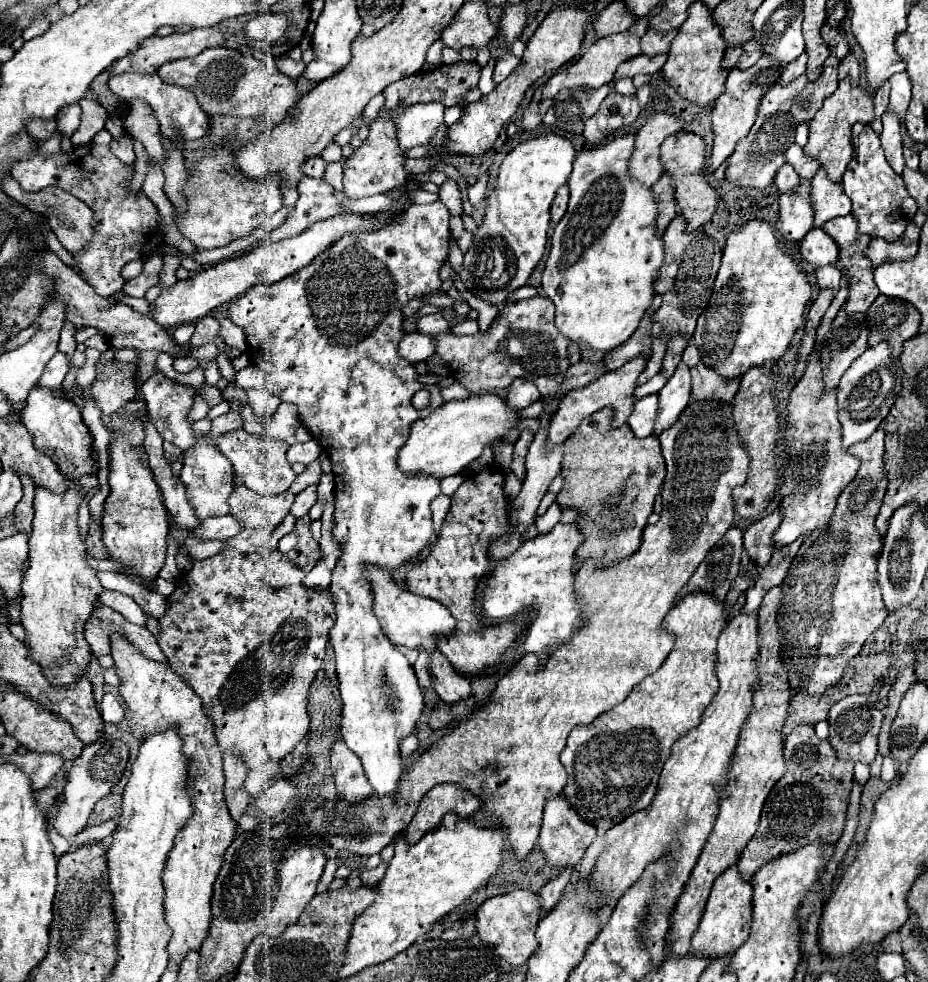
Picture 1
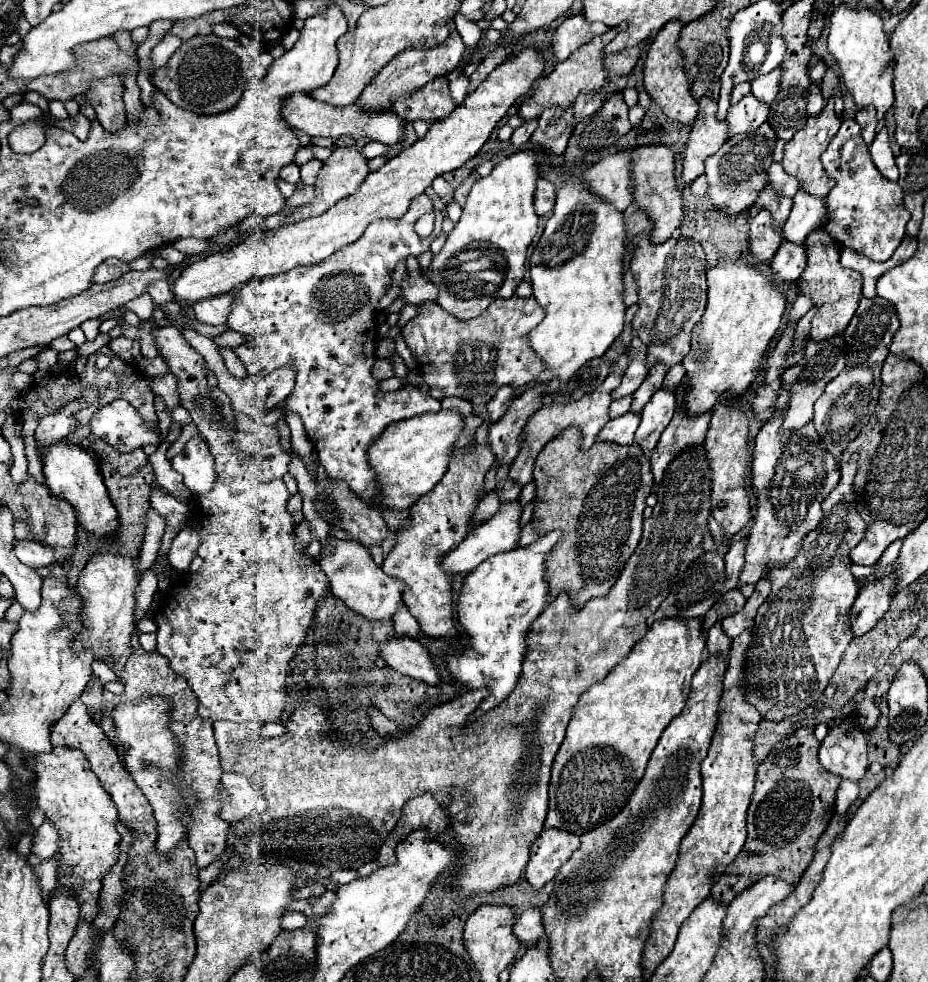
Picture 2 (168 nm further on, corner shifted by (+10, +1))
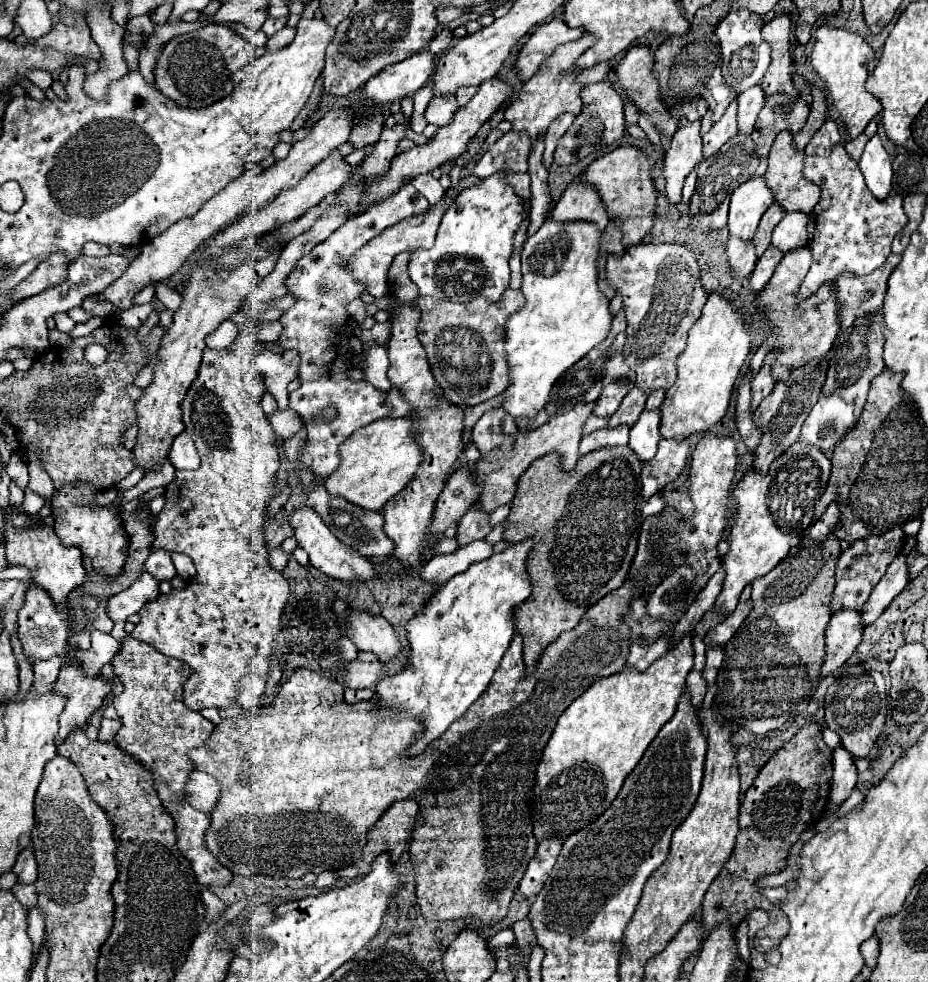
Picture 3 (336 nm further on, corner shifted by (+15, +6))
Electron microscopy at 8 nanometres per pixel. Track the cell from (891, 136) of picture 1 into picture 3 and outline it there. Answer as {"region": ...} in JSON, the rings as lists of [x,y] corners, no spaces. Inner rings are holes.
{"region":[[[877,133],[865,145],[863,155],[859,159],[859,167],[865,175],[865,183],[871,189],[871,193],[879,199],[887,197],[887,193],[891,191],[893,169],[891,169],[891,157],[883,149],[881,139],[879,139]]]}

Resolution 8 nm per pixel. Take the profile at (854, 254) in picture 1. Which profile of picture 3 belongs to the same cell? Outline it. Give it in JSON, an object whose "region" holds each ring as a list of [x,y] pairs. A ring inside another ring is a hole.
{"region":[[[799,247],[789,251],[781,265],[775,269],[769,285],[761,291],[759,295],[759,309],[765,313],[769,323],[779,329],[777,333],[777,343],[773,349],[781,349],[783,355],[777,357],[773,363],[773,371],[777,381],[785,379],[791,369],[797,365],[805,365],[805,361],[811,359],[821,359],[833,345],[837,333],[839,333],[839,303],[835,299],[833,291],[833,281],[823,283],[817,293],[809,295],[809,299],[803,299],[797,303],[799,287],[809,271],[811,265],[811,251],[807,247]]]}

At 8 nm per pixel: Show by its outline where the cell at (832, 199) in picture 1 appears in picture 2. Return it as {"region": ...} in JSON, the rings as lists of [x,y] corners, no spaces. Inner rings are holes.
{"region":[[[798,190],[798,194],[794,196],[792,212],[782,228],[784,240],[794,244],[804,244],[806,236],[822,226],[824,214],[826,214],[826,204],[822,198],[812,198],[812,194]]]}

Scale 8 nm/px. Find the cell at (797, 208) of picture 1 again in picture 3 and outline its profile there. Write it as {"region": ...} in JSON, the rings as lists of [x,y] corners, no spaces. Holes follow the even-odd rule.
{"region":[[[729,237],[727,259],[729,259],[729,265],[733,267],[733,275],[737,279],[747,277],[755,269],[755,263],[757,263],[757,251],[755,251],[753,241]]]}

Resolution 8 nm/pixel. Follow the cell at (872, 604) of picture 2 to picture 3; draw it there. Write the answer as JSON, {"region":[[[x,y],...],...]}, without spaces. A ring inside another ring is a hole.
{"region":[[[843,609],[833,613],[827,627],[827,647],[829,653],[825,657],[825,665],[821,669],[823,675],[837,671],[857,649],[863,639],[863,623],[861,611]]]}

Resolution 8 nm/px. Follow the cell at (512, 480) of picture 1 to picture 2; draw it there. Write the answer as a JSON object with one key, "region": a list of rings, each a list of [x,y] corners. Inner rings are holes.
{"region":[[[496,492],[486,494],[486,496],[478,502],[478,506],[476,506],[476,512],[474,512],[474,516],[472,516],[472,528],[474,528],[476,524],[484,524],[486,520],[490,520],[498,510],[500,510],[498,494],[496,494]]]}

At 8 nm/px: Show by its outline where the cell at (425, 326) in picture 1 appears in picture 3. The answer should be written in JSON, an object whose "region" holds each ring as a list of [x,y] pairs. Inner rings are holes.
{"region":[[[391,387],[389,389],[389,403],[393,407],[393,415],[391,417],[403,417],[403,415],[409,415],[409,401],[401,395],[401,391],[397,387]]]}

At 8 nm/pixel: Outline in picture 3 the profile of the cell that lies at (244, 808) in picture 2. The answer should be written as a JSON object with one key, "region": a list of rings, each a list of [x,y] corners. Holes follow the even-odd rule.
{"region":[[[193,771],[189,775],[189,785],[187,785],[187,797],[189,803],[193,807],[197,807],[203,813],[211,813],[217,805],[217,801],[221,799],[223,789],[221,783],[209,775],[209,773],[201,773],[201,771]]]}

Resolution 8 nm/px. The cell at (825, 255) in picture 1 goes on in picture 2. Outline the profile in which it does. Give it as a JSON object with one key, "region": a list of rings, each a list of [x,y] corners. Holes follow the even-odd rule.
{"region":[[[782,242],[774,260],[770,262],[772,272],[780,282],[796,282],[806,268],[806,248],[792,242]]]}

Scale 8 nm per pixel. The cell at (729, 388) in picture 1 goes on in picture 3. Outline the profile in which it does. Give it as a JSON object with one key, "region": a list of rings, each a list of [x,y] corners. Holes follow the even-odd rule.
{"region":[[[685,437],[683,441],[675,439],[661,439],[657,455],[651,461],[643,463],[643,495],[645,499],[659,493],[669,481],[675,481],[677,475],[685,469],[691,451],[691,439]]]}

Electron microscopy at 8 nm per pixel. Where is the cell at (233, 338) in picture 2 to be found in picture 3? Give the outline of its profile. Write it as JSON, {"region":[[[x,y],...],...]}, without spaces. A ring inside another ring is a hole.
{"region":[[[275,321],[275,323],[265,323],[265,325],[259,325],[257,327],[257,339],[263,341],[263,343],[273,343],[275,337],[279,337],[281,333],[281,325]]]}

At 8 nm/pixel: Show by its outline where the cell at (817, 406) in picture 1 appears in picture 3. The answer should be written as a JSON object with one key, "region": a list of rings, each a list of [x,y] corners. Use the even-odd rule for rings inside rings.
{"region":[[[795,441],[781,457],[777,457],[767,473],[759,473],[755,467],[745,471],[743,479],[735,485],[733,497],[737,501],[735,519],[731,523],[729,553],[723,557],[725,581],[723,591],[717,597],[717,609],[731,613],[737,607],[739,595],[747,583],[767,575],[781,559],[795,547],[803,531],[811,525],[815,505],[825,493],[831,473],[831,461],[819,447],[805,441]]]}

